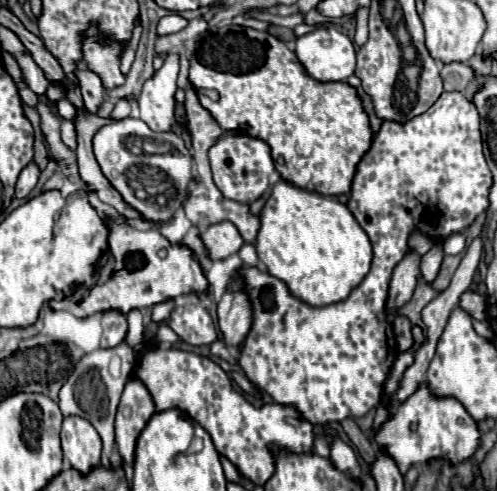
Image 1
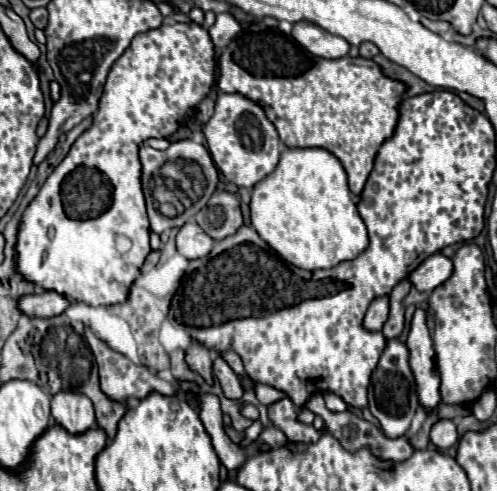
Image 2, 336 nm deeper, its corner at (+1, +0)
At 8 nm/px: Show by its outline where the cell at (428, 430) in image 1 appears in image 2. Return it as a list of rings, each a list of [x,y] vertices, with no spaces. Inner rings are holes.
[[[416,309],[410,335],[406,341],[410,349],[410,367],[416,379],[416,391],[418,401],[424,413],[430,413],[440,405],[440,379],[438,369],[434,362],[435,352],[432,347],[432,337],[426,327],[426,313],[422,309]]]

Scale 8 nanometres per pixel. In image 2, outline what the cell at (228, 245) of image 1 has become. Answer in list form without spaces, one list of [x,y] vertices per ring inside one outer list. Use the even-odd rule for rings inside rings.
[[[190,221],[184,227],[180,227],[180,231],[176,235],[176,245],[178,245],[178,253],[184,255],[186,259],[200,259],[212,251],[214,239],[210,235],[206,235],[198,227],[196,221]]]

